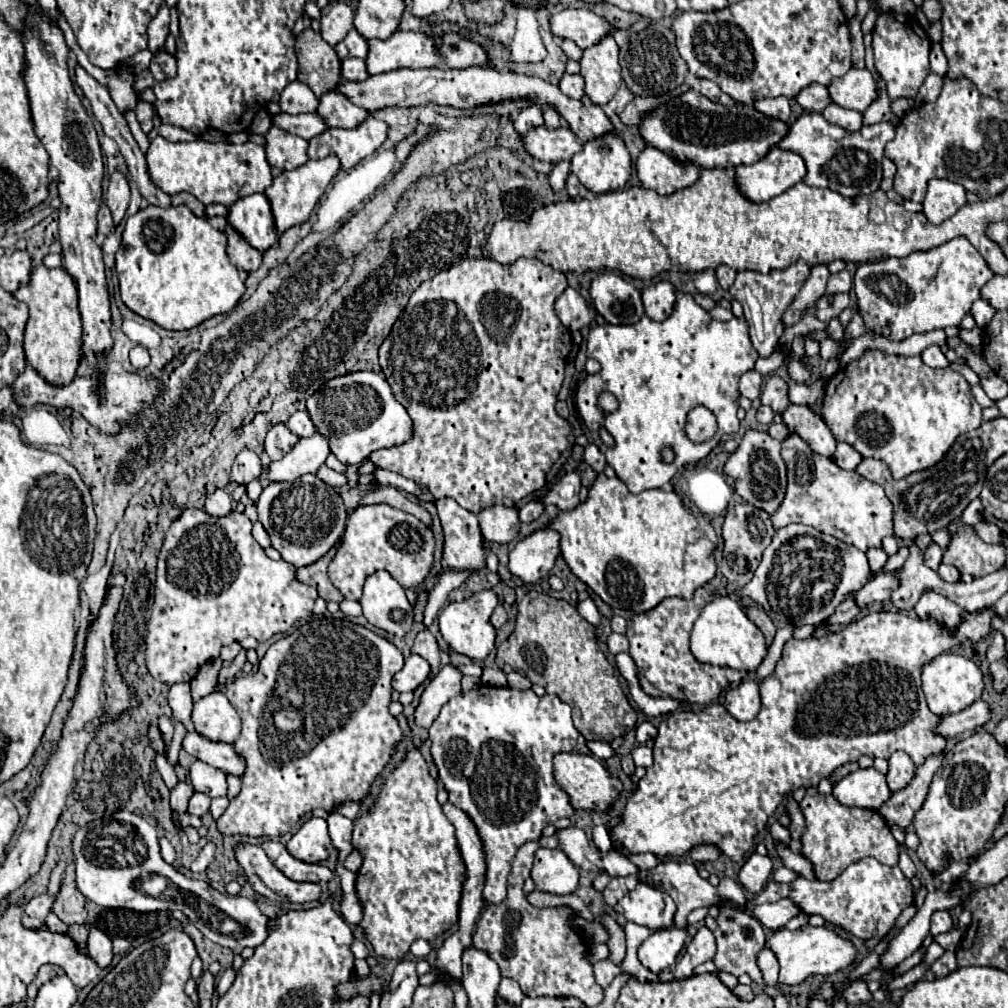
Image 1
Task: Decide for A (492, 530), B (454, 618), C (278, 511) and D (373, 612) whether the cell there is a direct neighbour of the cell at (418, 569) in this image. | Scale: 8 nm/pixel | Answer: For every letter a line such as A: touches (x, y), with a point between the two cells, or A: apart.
A: apart
B: apart
C: touches (345, 525)
D: touches (387, 572)

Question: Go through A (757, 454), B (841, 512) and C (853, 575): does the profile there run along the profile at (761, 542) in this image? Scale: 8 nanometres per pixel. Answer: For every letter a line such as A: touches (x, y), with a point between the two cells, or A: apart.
A: touches (756, 506)
B: touches (772, 522)
C: touches (759, 561)

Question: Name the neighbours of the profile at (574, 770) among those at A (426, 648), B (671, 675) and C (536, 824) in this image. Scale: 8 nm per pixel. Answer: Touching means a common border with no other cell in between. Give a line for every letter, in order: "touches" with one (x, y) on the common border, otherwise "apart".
A: apart
B: apart
C: touches (557, 782)

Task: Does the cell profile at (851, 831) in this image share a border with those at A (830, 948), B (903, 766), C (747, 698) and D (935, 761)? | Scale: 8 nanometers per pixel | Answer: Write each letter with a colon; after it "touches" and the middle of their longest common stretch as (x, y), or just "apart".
A: apart
B: apart
C: apart
D: touches (883, 817)

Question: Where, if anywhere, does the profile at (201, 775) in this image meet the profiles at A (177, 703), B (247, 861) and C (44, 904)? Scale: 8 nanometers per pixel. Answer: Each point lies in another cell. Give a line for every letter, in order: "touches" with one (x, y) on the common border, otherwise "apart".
A: apart
B: apart
C: apart

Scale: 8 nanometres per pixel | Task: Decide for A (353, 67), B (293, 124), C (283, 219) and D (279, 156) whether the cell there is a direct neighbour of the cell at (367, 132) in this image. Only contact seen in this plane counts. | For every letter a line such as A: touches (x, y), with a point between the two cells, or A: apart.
A: apart
B: touches (319, 134)
C: touches (327, 156)
D: touches (307, 151)

